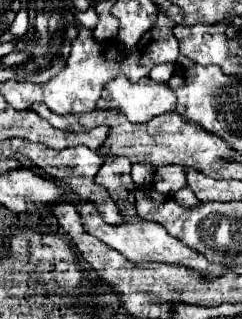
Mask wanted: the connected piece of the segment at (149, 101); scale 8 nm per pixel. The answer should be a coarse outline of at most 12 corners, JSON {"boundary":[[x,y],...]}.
{"boundary":[[120,75],[96,107],[122,109],[132,123],[174,111],[166,83]]}

